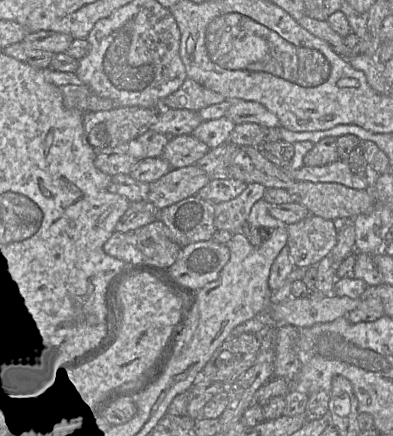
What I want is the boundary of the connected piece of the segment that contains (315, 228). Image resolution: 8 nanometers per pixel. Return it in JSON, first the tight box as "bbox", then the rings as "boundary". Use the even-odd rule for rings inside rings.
{"bbox":[286,215,337,268],"boundary":[[[314,215],[287,225],[286,229],[286,247],[295,268],[316,266],[337,242],[337,222]]]}

